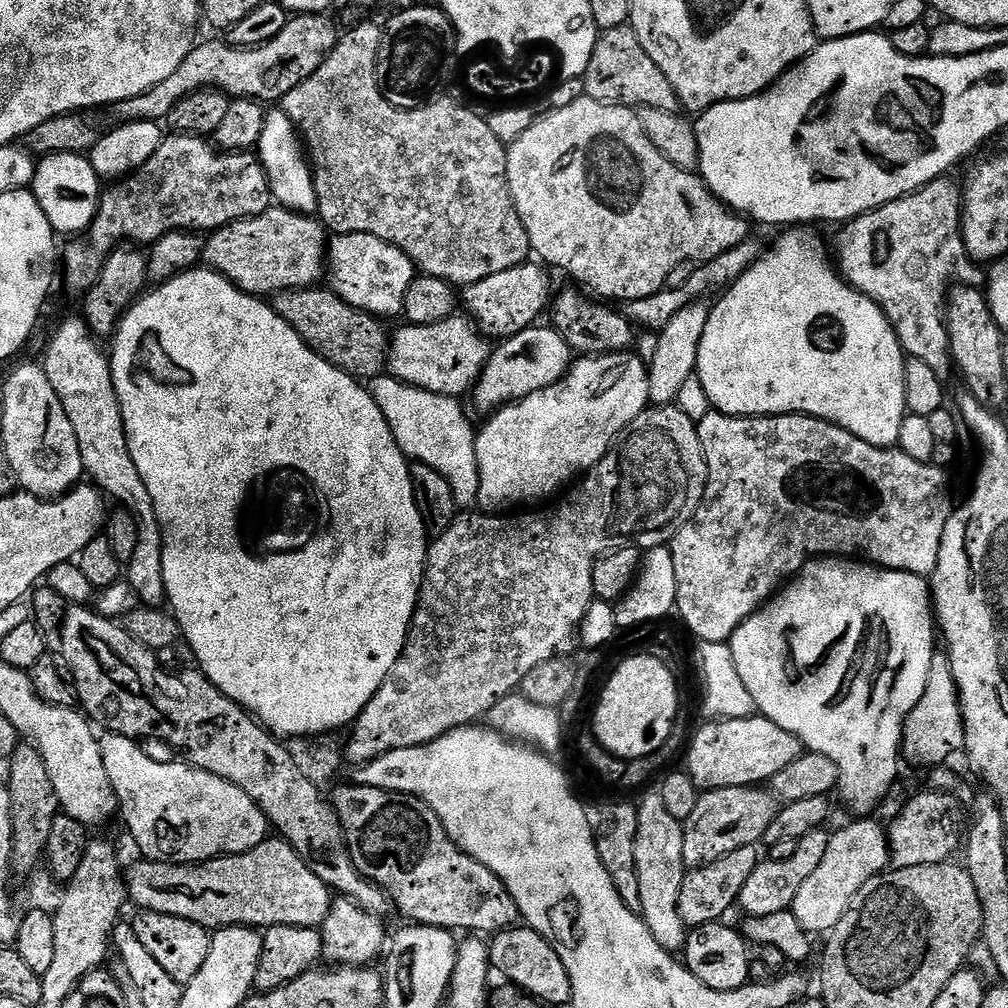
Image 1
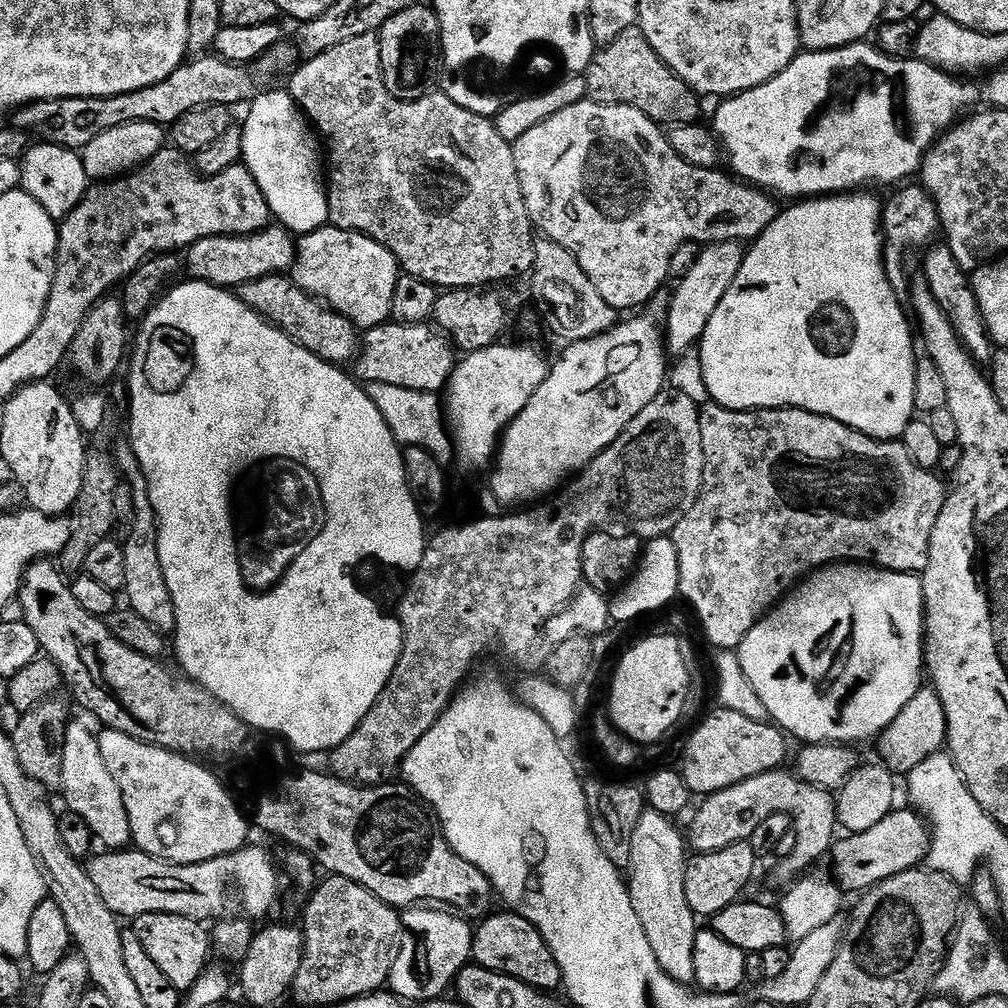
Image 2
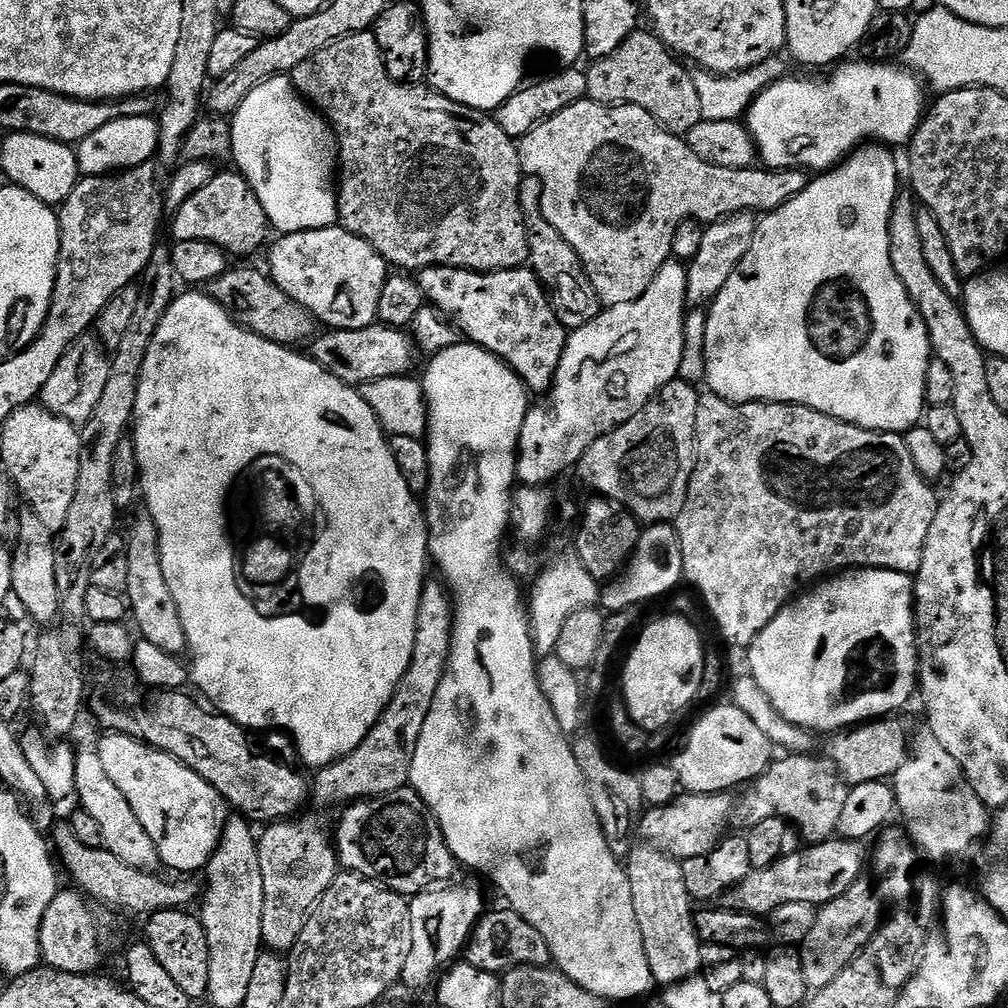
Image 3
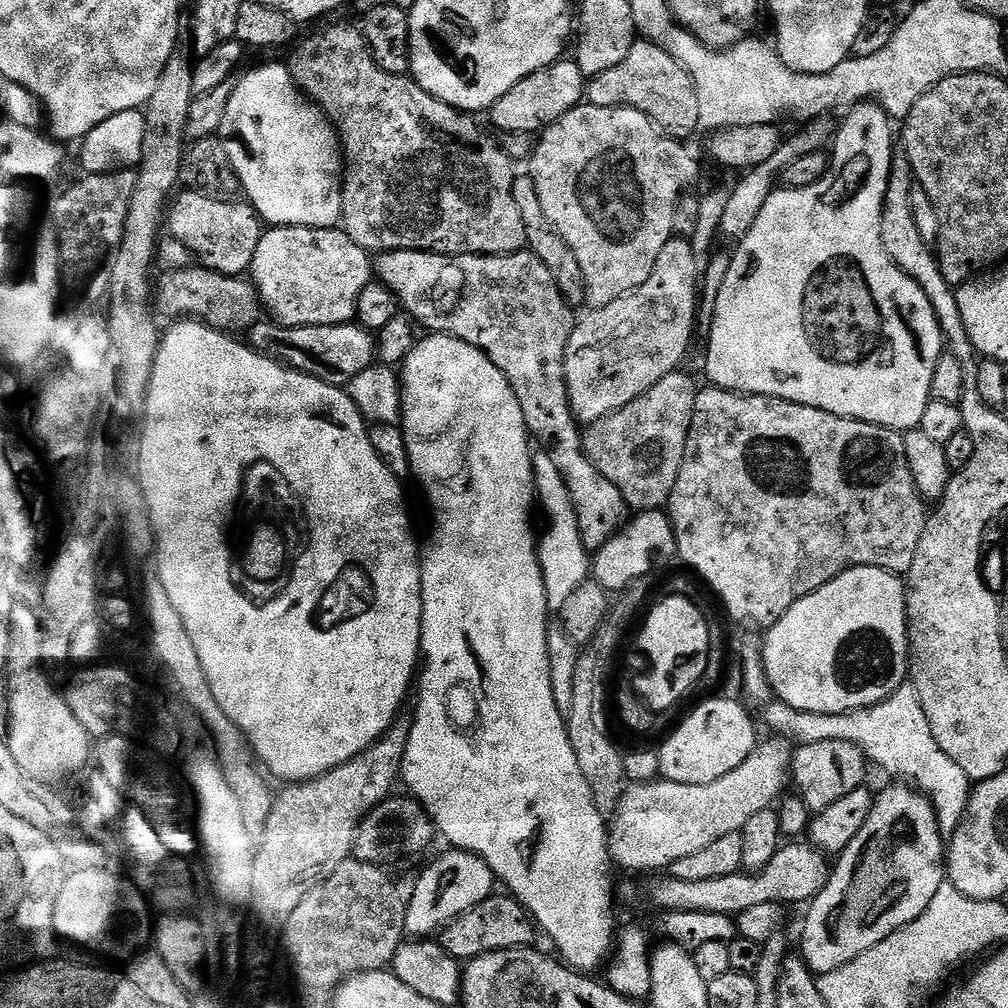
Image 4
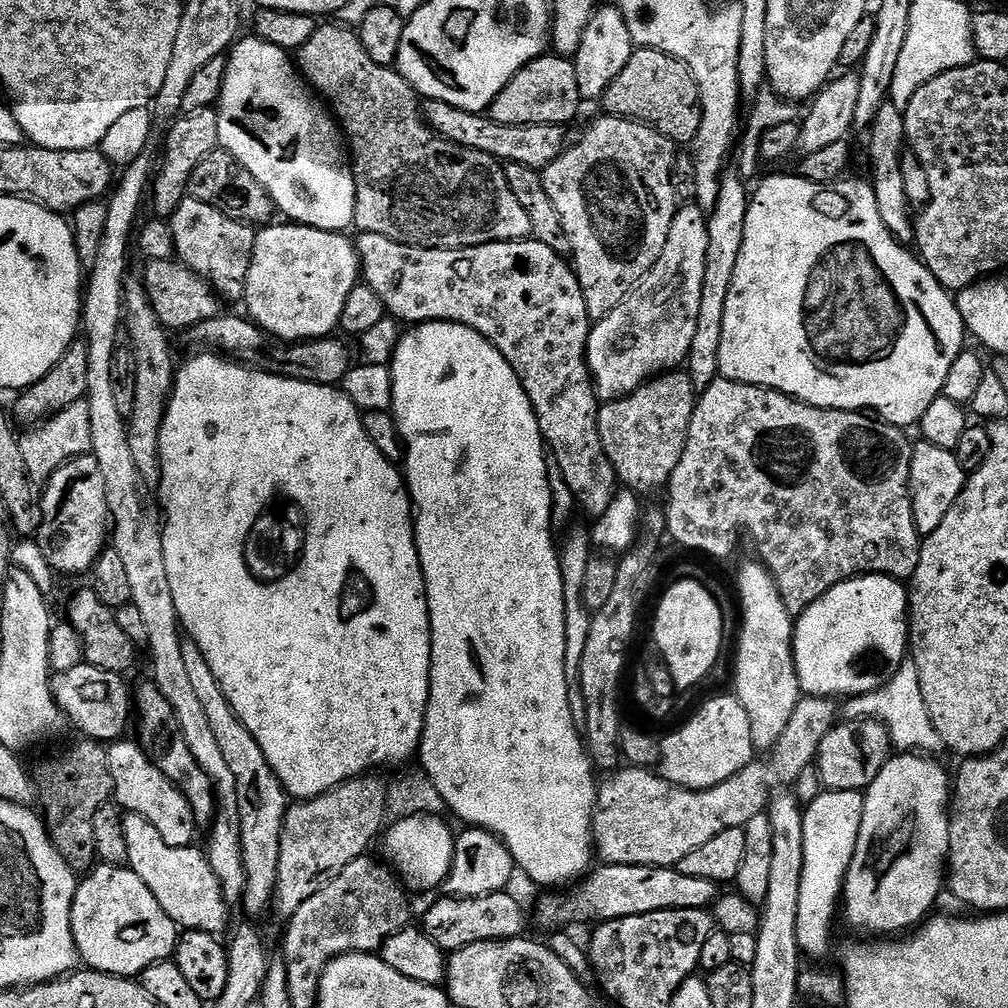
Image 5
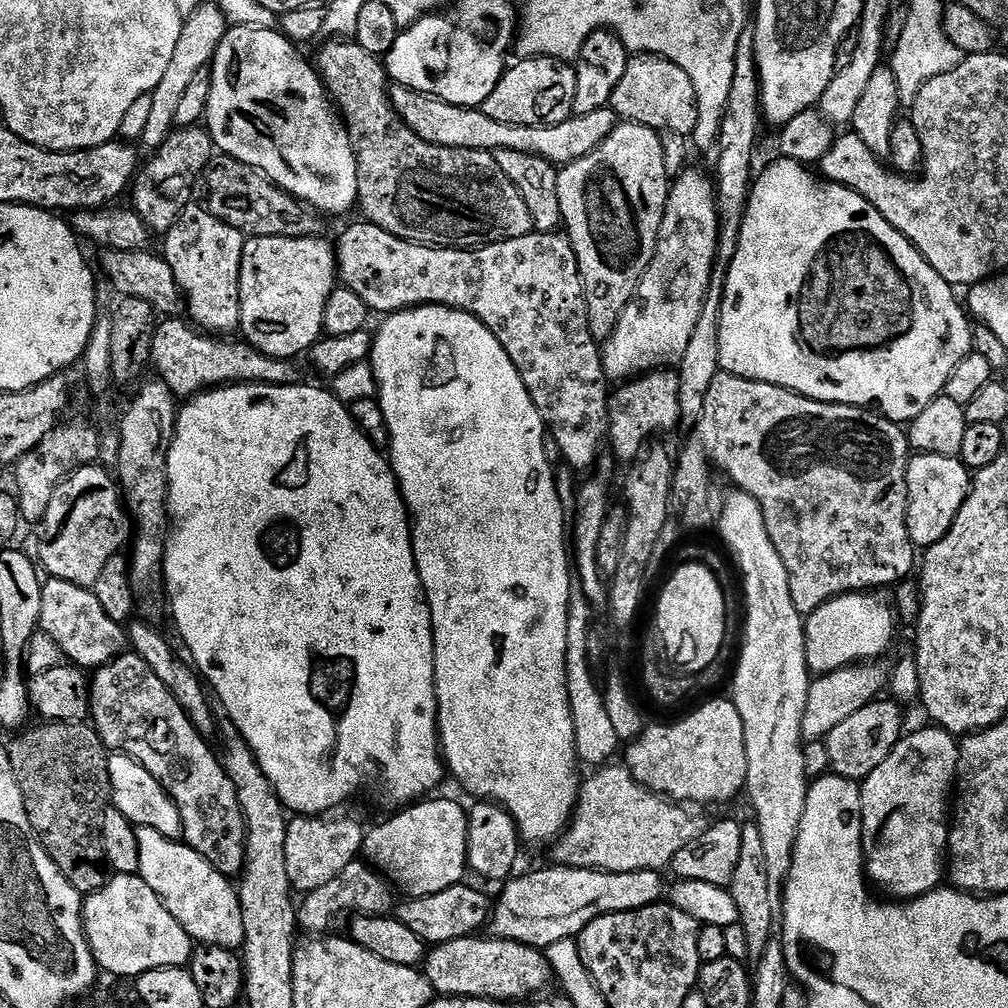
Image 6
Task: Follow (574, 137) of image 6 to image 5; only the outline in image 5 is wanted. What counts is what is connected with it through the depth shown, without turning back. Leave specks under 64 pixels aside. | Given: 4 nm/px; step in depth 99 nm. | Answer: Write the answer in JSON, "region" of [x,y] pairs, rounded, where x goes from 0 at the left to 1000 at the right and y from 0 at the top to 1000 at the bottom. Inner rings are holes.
{"region":[[[426,99],[420,104],[419,114],[440,138],[466,149],[478,149],[478,153],[486,153],[500,163],[539,169],[560,152],[564,142],[559,123],[495,123],[488,119],[487,114],[463,111],[454,105],[446,105],[446,101]]]}

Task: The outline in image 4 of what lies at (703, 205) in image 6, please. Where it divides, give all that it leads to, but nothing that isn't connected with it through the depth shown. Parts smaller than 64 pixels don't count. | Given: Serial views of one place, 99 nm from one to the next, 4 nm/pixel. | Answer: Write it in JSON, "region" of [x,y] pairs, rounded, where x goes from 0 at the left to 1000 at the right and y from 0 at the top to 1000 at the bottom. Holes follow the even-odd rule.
{"region":[[[668,236],[663,239],[662,244],[657,248],[657,252],[653,252],[653,260],[649,260],[649,268],[645,272],[645,276],[641,276],[641,280],[637,280],[637,284],[633,284],[625,292],[613,296],[613,300],[605,300],[605,304],[597,304],[596,306],[584,309],[582,311],[584,313],[572,320],[571,325],[567,329],[565,343],[563,344],[563,379],[567,409],[576,422],[582,423],[588,421],[605,411],[609,411],[613,407],[617,407],[619,403],[625,403],[625,399],[629,399],[631,395],[637,391],[641,391],[641,387],[645,387],[645,383],[649,383],[649,379],[661,375],[661,371],[672,368],[678,362],[675,360],[678,359],[679,352],[682,351],[683,344],[687,341],[687,328],[689,330],[692,325],[692,287],[695,285],[695,282],[696,262],[688,252],[686,241],[682,237]]]}

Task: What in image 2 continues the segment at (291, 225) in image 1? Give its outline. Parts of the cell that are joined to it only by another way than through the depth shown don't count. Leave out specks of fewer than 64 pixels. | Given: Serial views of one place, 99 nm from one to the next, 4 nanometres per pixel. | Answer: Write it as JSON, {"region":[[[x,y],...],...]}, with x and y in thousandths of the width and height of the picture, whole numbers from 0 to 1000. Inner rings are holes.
{"region":[[[267,224],[247,234],[209,234],[192,240],[185,247],[185,270],[201,282],[236,288],[244,280],[282,272],[294,259],[295,235],[281,224]]]}

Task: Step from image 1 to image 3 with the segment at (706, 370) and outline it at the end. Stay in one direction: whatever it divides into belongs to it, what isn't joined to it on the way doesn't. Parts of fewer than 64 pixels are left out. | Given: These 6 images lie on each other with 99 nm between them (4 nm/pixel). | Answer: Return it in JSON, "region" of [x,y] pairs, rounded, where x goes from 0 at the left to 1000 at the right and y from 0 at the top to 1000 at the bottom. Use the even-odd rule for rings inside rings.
{"region":[[[872,141],[854,143],[828,167],[822,167],[803,178],[796,192],[788,192],[784,200],[753,215],[744,250],[736,256],[728,272],[721,277],[720,284],[716,285],[701,307],[699,371],[701,384],[709,393],[726,401],[747,401],[749,397],[767,401],[795,401],[820,413],[838,417],[841,421],[882,431],[896,431],[914,420],[919,408],[919,367],[927,354],[919,319],[915,319],[915,313],[911,312],[903,292],[899,292],[899,284],[895,284],[891,272],[887,272],[887,260],[883,260],[881,221],[890,189],[894,186],[893,179],[889,176],[889,159],[885,156],[885,151],[884,146]]]}

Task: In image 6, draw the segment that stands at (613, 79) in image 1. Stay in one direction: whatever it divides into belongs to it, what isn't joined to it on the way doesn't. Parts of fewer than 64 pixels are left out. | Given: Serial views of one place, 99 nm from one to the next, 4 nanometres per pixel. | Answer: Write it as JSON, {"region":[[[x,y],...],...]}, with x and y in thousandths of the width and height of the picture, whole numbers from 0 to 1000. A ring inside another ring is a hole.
{"region":[[[628,55],[621,65],[621,73],[617,73],[613,85],[609,85],[605,106],[610,109],[616,120],[636,123],[656,133],[668,131],[683,137],[692,125],[692,93],[688,89],[688,81],[685,81],[685,73],[681,73],[681,69],[677,69],[677,65],[665,62],[660,56]]]}

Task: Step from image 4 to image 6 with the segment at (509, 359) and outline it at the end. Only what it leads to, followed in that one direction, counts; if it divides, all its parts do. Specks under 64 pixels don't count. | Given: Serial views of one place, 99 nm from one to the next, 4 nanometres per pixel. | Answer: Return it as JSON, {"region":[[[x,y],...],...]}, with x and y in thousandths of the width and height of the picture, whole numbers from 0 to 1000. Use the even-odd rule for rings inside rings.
{"region":[[[364,220],[356,221],[357,222],[347,223],[346,226],[338,232],[337,239],[332,239],[331,249],[333,251],[333,268],[336,281],[340,283],[340,285],[351,288],[351,292],[355,292],[355,296],[359,296],[359,300],[363,300],[363,304],[370,311],[377,310],[376,312],[388,312],[390,310],[398,310],[401,306],[416,306],[419,302],[434,302],[435,304],[442,304],[450,308],[464,310],[467,313],[473,313],[490,331],[490,335],[494,335],[494,339],[498,339],[502,351],[506,355],[506,359],[510,359],[510,363],[514,367],[514,371],[518,375],[518,379],[522,383],[522,387],[526,391],[526,395],[530,399],[534,411],[541,419],[542,428],[550,432],[551,438],[553,438],[554,442],[557,443],[559,459],[561,461],[563,459],[571,468],[580,467],[579,469],[582,469],[584,466],[590,465],[597,451],[595,439],[600,439],[603,427],[605,378],[599,371],[596,342],[589,336],[587,328],[585,327],[577,276],[573,268],[571,253],[567,247],[566,240],[563,239],[563,233],[557,232],[555,229],[533,230],[529,228],[518,236],[499,238],[493,242],[481,242],[479,246],[471,248],[462,246],[429,246],[425,242],[412,242],[406,238],[395,236],[391,232],[387,232],[383,228],[379,228],[370,222]]]}

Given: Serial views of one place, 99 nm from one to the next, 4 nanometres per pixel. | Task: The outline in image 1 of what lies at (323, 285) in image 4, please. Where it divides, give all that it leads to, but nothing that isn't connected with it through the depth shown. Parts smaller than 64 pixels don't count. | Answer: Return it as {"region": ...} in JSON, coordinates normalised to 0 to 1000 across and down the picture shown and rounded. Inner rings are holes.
{"region":[[[371,232],[330,233],[323,246],[323,278],[328,289],[347,304],[374,315],[400,311],[403,290],[414,273],[413,263],[402,250],[379,236],[371,236]]]}

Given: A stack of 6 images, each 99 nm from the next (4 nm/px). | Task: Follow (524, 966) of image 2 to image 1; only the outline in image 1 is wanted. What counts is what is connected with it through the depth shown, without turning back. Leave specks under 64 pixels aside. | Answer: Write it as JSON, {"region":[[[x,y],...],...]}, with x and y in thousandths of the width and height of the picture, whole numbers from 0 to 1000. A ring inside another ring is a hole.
{"region":[[[509,919],[501,925],[493,925],[487,930],[484,950],[489,961],[492,960],[500,967],[499,971],[505,976],[511,976],[517,984],[531,988],[533,992],[544,996],[566,997],[567,979],[565,966],[562,966],[562,958],[558,958],[558,950],[528,921],[523,919]]]}

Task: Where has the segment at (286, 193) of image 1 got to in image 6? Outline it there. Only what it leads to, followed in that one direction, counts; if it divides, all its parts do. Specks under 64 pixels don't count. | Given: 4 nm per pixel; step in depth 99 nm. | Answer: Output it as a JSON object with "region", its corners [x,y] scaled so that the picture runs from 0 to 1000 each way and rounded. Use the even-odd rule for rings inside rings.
{"region":[[[227,27],[226,32],[220,38],[216,50],[212,54],[208,64],[210,84],[208,85],[208,97],[206,98],[206,110],[204,112],[204,126],[210,135],[211,144],[221,154],[231,155],[234,159],[253,167],[255,171],[261,171],[271,183],[276,184],[281,190],[286,190],[299,202],[305,202],[307,206],[318,211],[345,210],[352,207],[355,202],[355,165],[351,157],[349,142],[345,136],[345,129],[341,120],[335,114],[323,88],[316,70],[309,63],[306,63],[298,57],[299,49],[291,44],[281,32],[274,28],[239,28]]]}

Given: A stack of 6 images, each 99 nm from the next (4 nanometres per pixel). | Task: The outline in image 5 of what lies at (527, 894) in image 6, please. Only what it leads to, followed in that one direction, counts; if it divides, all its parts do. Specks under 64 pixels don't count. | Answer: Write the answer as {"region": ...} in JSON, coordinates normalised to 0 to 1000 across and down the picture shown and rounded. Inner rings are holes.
{"region":[[[599,857],[595,859],[595,862],[584,864],[582,868],[574,874],[573,879],[568,880],[567,886],[564,889],[548,889],[552,887],[540,887],[536,894],[532,897],[532,909],[541,917],[544,921],[552,921],[548,923],[556,923],[559,917],[579,917],[582,913],[586,915],[598,915],[601,913],[612,913],[613,911],[625,911],[626,909],[632,909],[633,907],[645,907],[646,905],[652,905],[653,903],[673,903],[674,901],[696,901],[701,902],[703,899],[709,898],[712,892],[712,878],[708,875],[704,875],[700,871],[685,871],[682,867],[677,867],[673,862],[669,861],[650,861],[649,859],[625,859],[624,857]]]}

